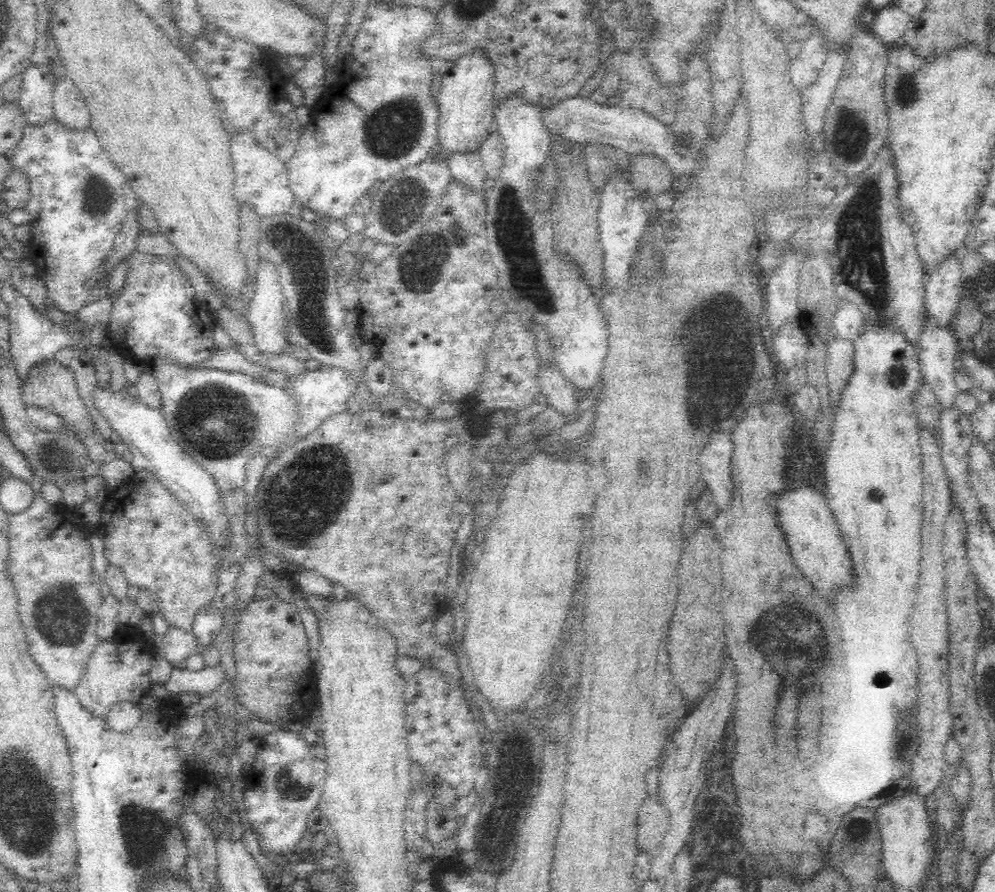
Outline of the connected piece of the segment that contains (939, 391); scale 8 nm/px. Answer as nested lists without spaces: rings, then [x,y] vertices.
[[[952,328],[925,330],[920,340],[920,349],[921,370],[932,383],[938,403],[942,406],[942,414],[958,410],[956,395],[960,390],[954,373],[959,347],[952,336]]]

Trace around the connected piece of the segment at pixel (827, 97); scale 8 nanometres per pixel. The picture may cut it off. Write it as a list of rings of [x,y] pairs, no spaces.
[[[830,47],[820,76],[810,88],[798,91],[803,104],[803,115],[812,138],[819,135],[825,114],[841,78],[846,52]]]

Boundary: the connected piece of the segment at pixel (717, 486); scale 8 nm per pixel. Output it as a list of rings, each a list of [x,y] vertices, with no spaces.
[[[716,433],[696,458],[701,468],[700,478],[710,488],[718,512],[727,511],[737,495],[732,474],[734,447],[731,437]]]

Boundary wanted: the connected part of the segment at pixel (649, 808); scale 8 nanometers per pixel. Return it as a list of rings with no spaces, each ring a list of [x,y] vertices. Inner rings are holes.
[[[646,795],[640,810],[638,810],[638,820],[636,826],[636,855],[640,853],[650,853],[661,842],[668,826],[668,814],[662,807],[658,796]]]

